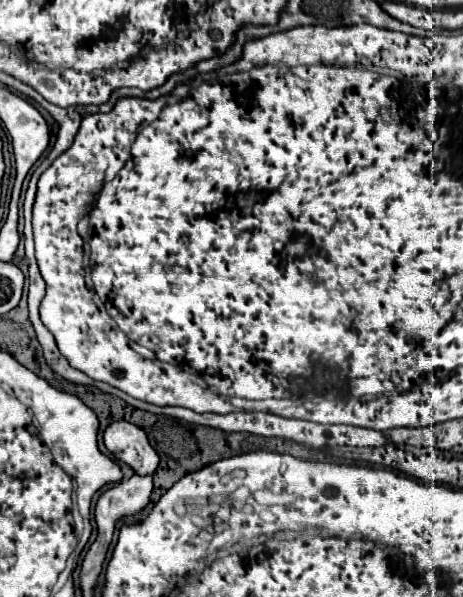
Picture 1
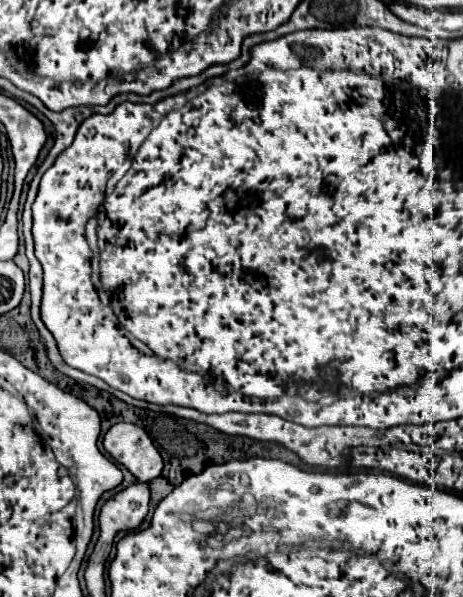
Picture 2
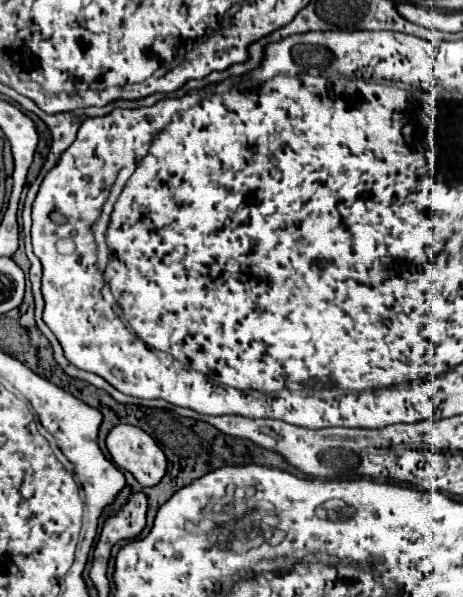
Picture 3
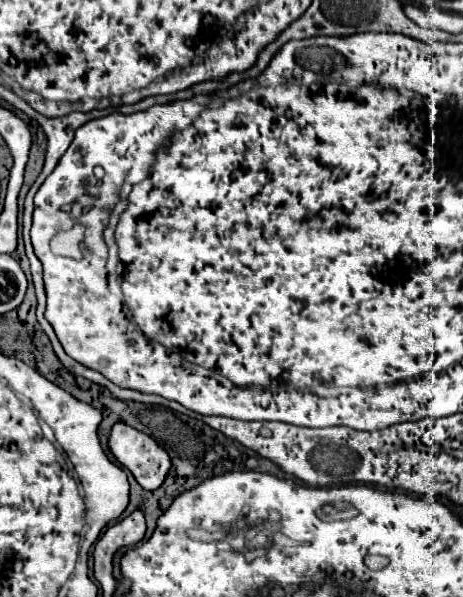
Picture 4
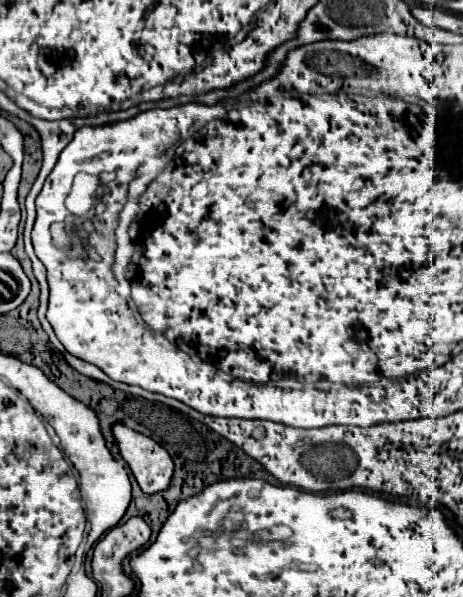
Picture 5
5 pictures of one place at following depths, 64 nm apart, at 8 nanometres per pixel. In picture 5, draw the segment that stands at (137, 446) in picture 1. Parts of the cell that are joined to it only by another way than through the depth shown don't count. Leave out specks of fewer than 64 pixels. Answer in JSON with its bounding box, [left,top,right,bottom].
[112,424,174,494]

